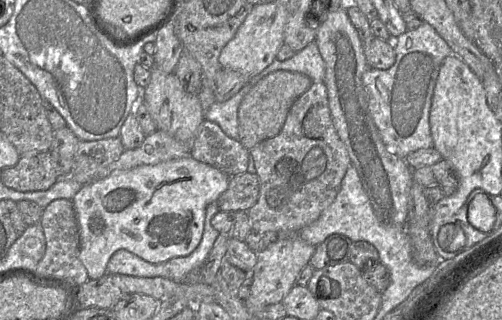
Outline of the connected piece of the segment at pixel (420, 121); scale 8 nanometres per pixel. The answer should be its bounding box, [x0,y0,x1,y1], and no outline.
[362,22,453,159]

